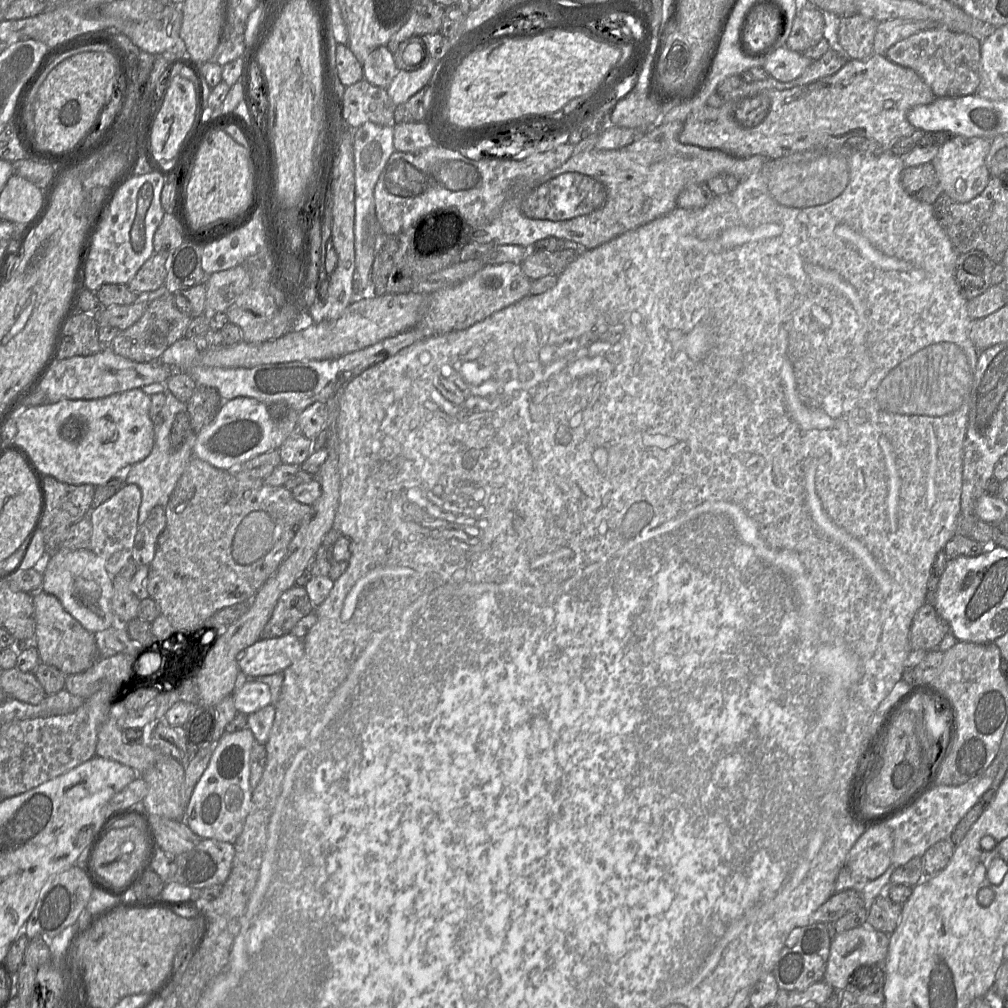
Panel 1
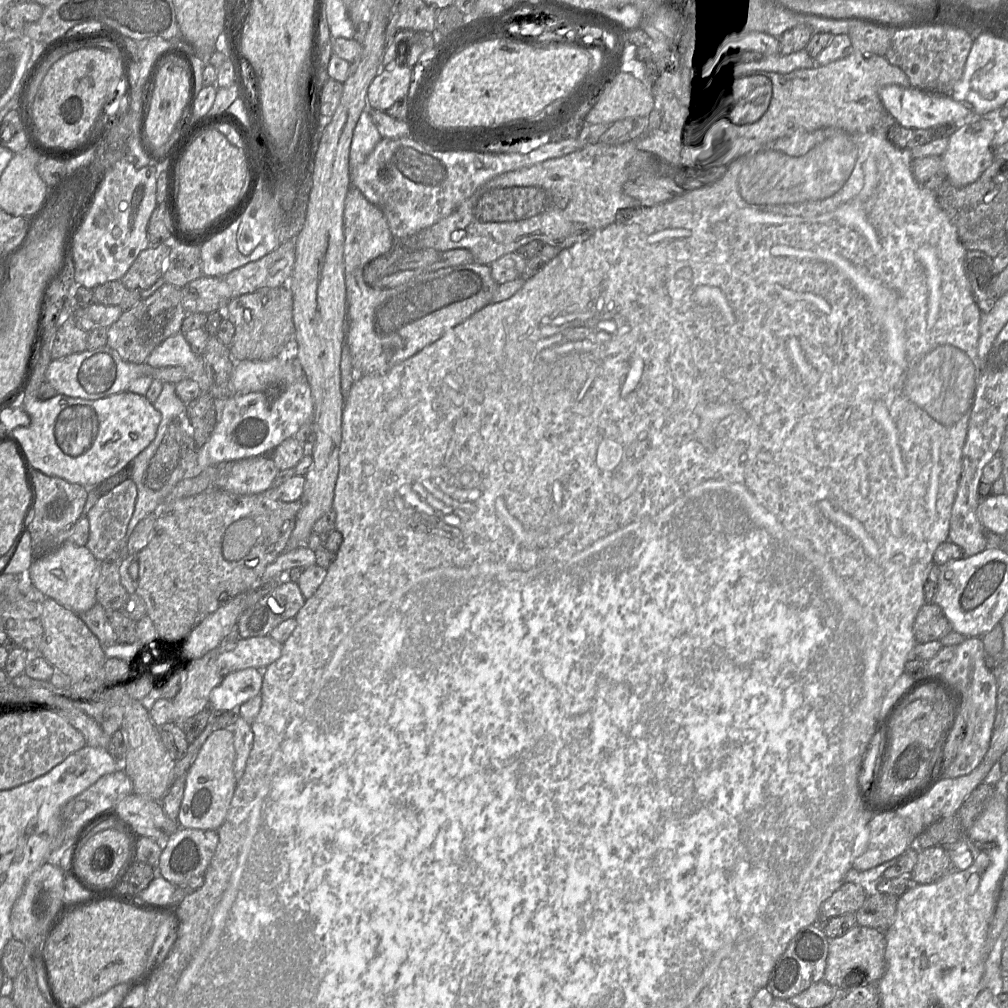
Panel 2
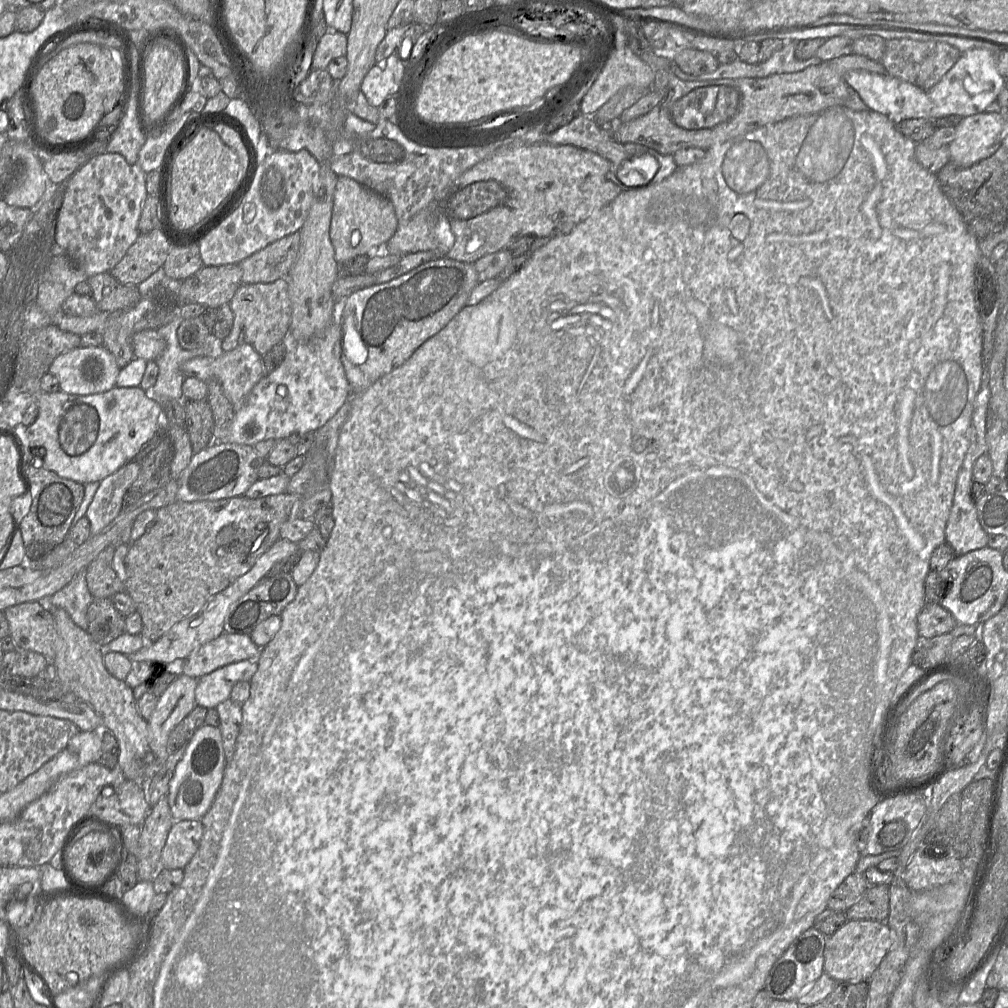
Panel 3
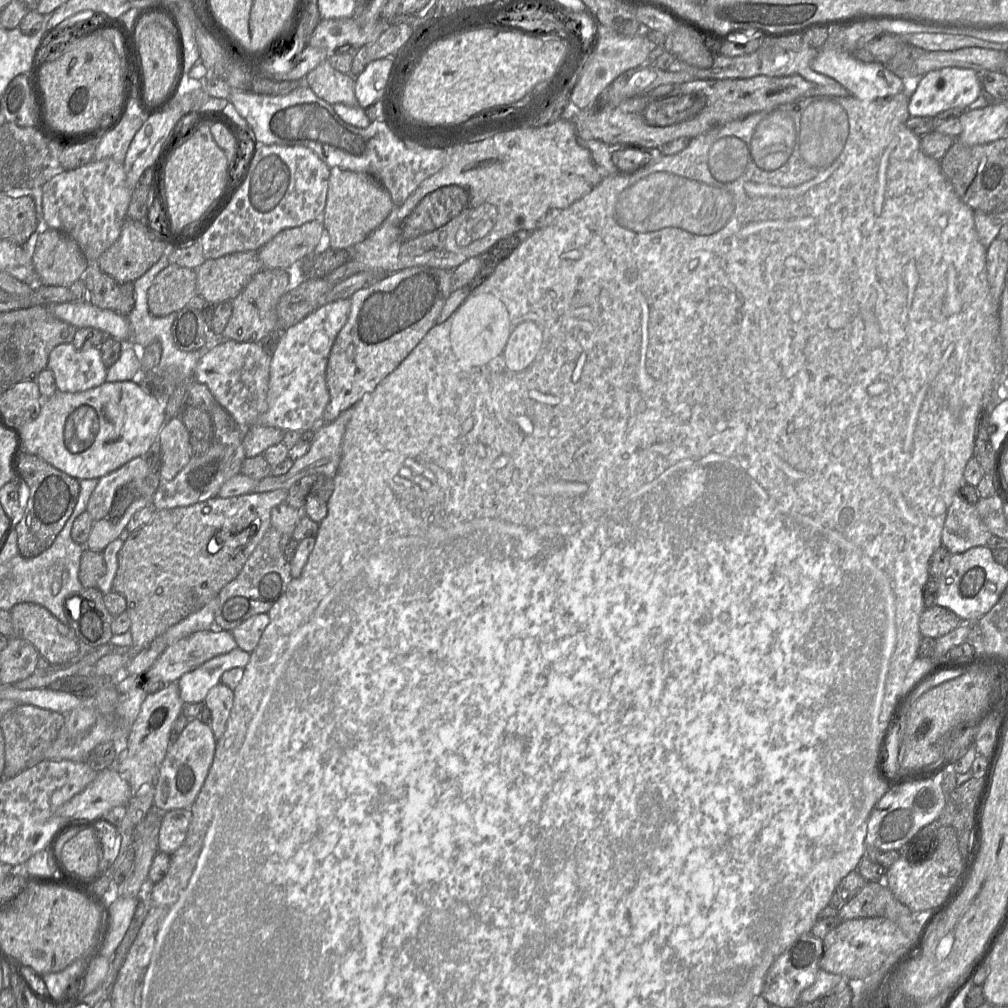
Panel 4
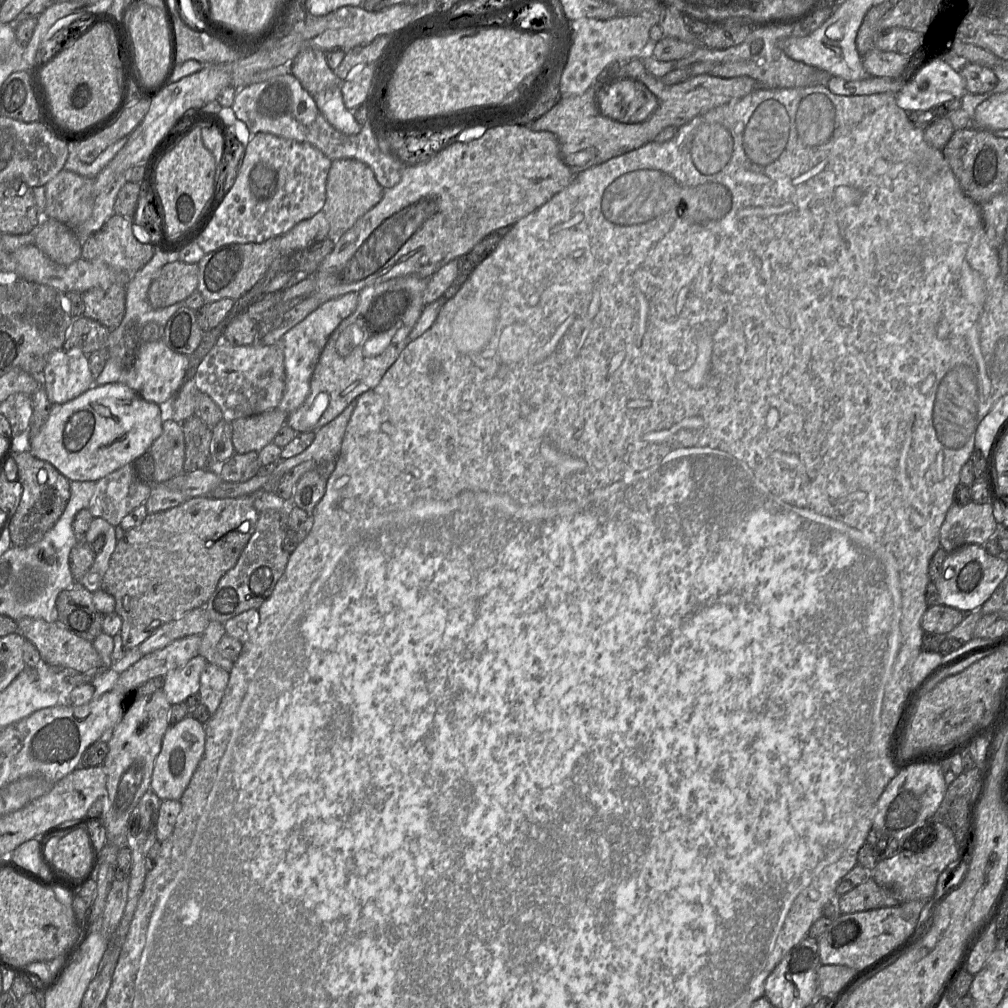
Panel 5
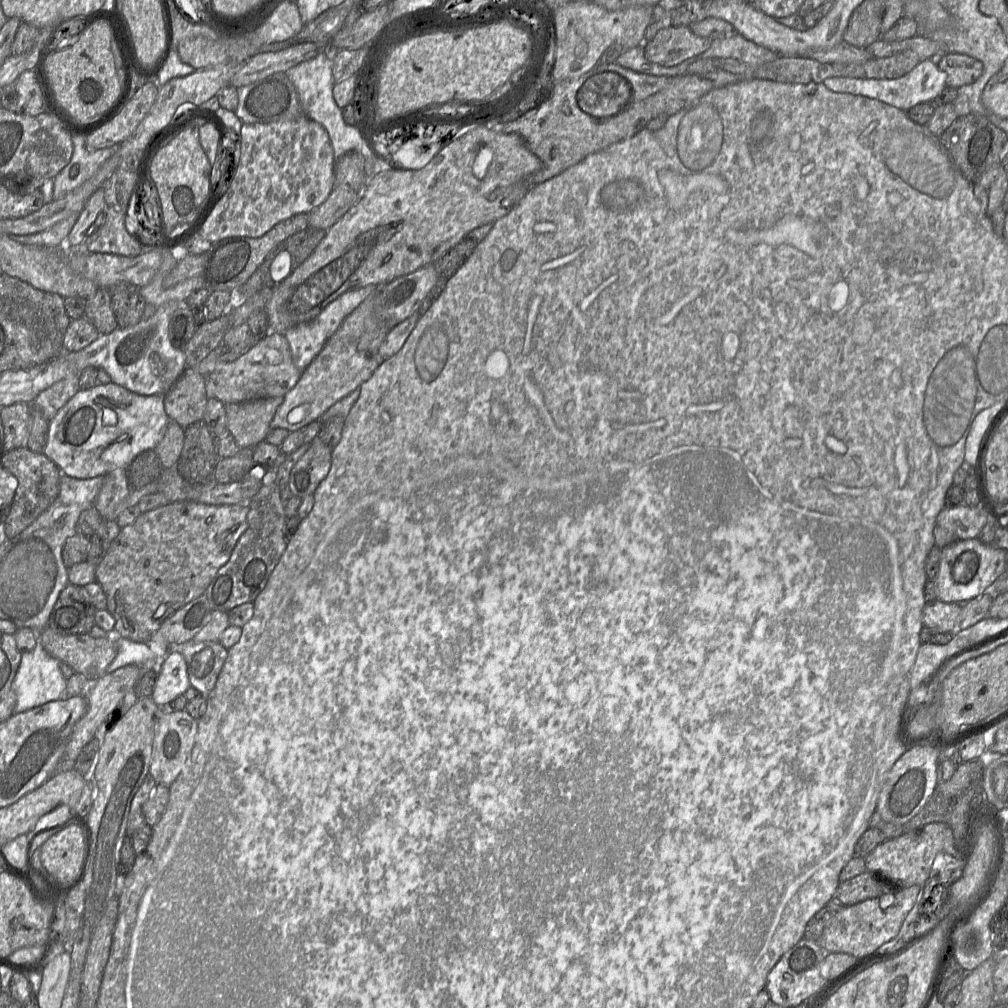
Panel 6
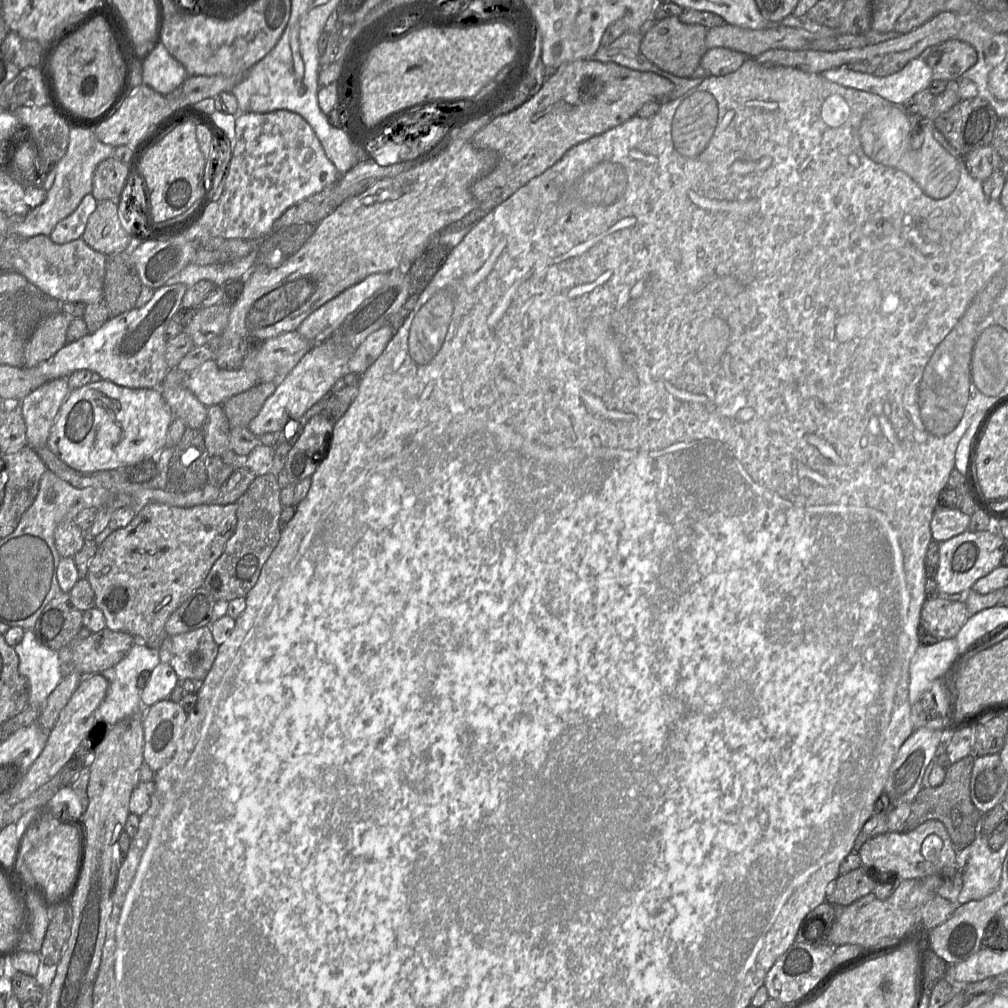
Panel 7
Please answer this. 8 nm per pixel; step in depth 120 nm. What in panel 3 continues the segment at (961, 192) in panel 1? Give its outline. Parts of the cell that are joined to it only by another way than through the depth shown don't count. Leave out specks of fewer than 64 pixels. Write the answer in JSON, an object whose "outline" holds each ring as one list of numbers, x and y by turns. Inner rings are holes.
{"outline":[[982,112,962,118,955,127,955,138,949,144,950,161,960,167,970,167,990,157,1001,144,999,135,1004,126,1004,121,1004,113]]}

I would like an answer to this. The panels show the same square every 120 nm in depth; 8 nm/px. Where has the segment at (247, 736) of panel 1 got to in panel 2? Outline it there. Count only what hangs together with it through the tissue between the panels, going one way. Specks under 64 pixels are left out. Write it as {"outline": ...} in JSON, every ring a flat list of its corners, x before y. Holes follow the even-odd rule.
{"outline":[[215,729,201,746,194,762,185,774,185,788,177,821,184,828,217,831,223,824,235,792,235,749,233,733]]}

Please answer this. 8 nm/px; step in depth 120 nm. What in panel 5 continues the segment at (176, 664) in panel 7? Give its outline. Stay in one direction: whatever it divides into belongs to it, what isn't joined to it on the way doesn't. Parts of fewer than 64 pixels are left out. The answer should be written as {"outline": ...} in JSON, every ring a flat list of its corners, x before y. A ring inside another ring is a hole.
{"outline":[[208,664,201,673,198,694,210,715,213,715,219,707,228,681,229,673,214,664]]}

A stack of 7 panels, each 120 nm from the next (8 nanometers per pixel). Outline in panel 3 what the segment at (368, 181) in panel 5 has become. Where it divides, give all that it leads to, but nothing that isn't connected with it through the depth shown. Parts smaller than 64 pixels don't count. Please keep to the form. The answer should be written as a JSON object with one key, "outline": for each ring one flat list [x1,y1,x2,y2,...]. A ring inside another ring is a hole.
{"outline":[[338,176,334,192,330,239,339,265,358,256,379,251,394,235,398,220,392,202,356,180]]}

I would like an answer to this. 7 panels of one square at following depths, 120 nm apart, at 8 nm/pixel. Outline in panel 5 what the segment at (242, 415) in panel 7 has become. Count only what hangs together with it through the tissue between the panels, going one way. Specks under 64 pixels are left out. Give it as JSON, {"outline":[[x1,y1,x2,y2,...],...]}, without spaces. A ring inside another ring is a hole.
{"outline":[[275,408,231,422,232,441,236,453,259,452,270,444,286,424,287,414]]}

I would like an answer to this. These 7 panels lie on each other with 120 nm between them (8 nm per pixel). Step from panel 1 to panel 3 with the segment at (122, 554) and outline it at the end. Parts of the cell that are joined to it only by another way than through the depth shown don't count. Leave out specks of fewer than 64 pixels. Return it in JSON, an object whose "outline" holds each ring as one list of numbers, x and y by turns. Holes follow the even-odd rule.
{"outline":[[131,461,100,481,99,488,86,512,90,521,91,535,99,534,120,514,124,495,140,471,141,464]]}

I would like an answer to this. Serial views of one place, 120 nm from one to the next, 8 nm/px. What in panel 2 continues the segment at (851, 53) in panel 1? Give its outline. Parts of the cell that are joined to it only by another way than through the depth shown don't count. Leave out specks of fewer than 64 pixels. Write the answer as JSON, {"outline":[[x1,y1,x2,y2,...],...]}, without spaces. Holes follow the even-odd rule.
{"outline":[[850,18,847,35,854,53,863,56,884,56,896,30,896,27,891,25,878,27]]}

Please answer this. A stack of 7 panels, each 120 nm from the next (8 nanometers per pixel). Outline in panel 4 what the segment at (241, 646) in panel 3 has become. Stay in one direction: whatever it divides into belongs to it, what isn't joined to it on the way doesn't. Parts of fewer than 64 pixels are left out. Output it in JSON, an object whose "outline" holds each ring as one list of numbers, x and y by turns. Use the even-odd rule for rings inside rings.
{"outline":[[212,629,195,632,168,646,141,676,145,683,149,679,177,682,184,674,235,648,238,645,230,631]]}

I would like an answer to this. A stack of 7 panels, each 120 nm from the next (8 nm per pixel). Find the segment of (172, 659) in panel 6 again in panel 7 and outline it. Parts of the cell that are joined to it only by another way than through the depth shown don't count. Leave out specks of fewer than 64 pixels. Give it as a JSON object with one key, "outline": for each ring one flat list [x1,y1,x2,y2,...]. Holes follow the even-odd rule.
{"outline":[[161,662,151,672,151,677,141,690,141,704,150,707,155,703,169,698,173,688,179,682,174,669,167,663]]}

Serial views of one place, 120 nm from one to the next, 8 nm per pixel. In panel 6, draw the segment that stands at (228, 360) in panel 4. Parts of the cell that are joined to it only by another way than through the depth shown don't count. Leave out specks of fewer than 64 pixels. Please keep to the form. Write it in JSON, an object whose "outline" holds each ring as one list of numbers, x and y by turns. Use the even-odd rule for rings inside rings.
{"outline":[[272,332,255,342,234,361,203,359,195,368,203,376,207,397,225,405,262,398,284,397,297,383,301,372,295,366,283,332]]}

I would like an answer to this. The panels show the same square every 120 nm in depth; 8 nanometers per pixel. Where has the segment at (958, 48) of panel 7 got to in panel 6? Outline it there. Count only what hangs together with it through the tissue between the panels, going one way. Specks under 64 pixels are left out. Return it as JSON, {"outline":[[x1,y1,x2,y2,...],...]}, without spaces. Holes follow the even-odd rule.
{"outline":[[946,52,938,57,937,66,947,75,946,85,955,89,972,84,983,73,981,61,955,52]]}

